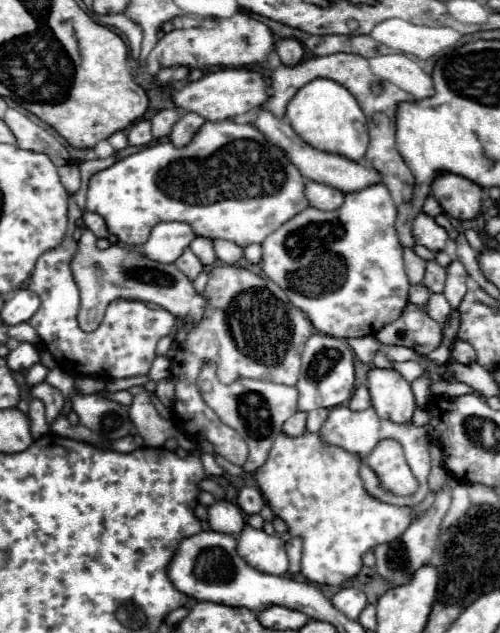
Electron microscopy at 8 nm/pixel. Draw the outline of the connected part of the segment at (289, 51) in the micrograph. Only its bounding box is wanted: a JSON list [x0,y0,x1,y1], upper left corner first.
[275,38,305,66]

